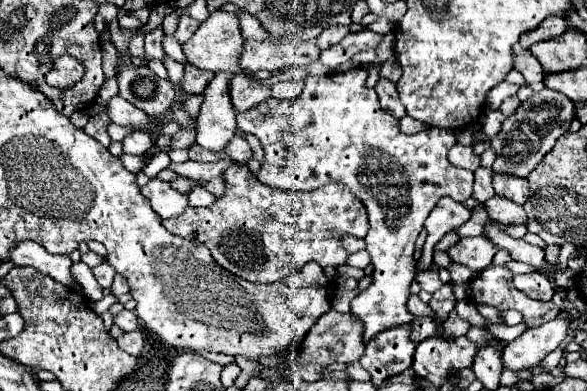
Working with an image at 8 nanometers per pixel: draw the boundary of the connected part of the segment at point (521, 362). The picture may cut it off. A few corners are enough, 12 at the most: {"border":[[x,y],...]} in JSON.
{"border":[[553,319],[505,345],[511,371],[533,369],[567,337],[569,321]]}

